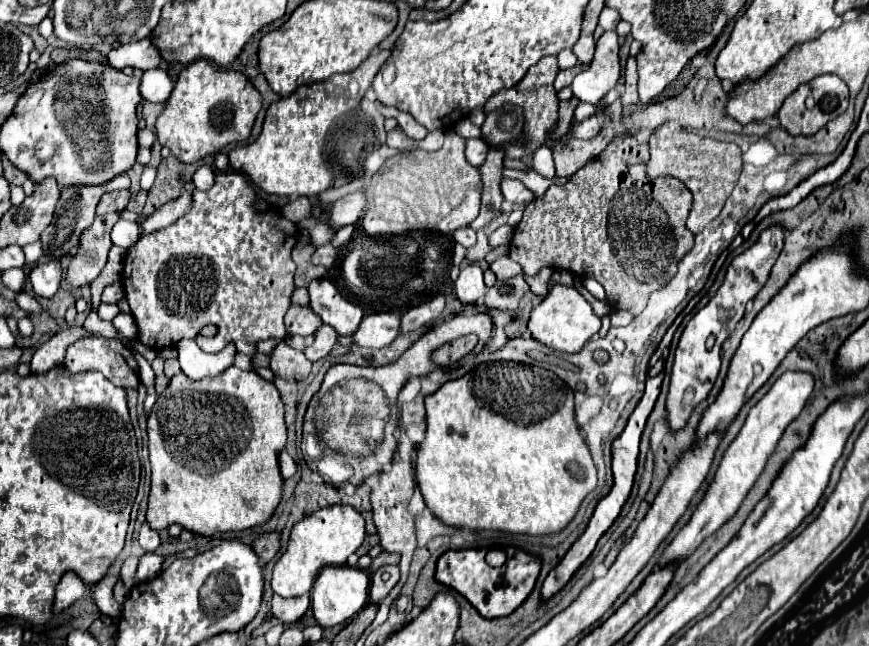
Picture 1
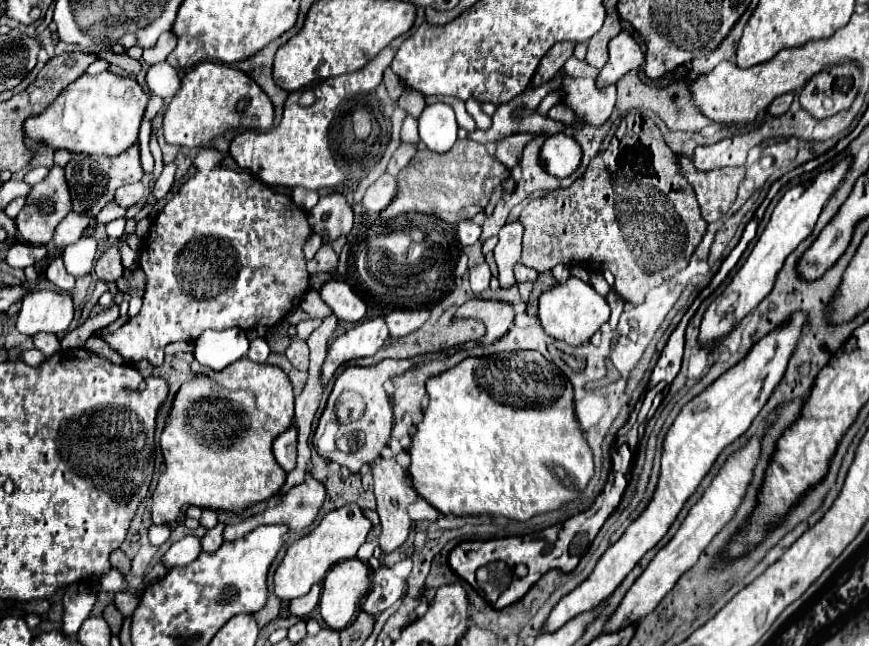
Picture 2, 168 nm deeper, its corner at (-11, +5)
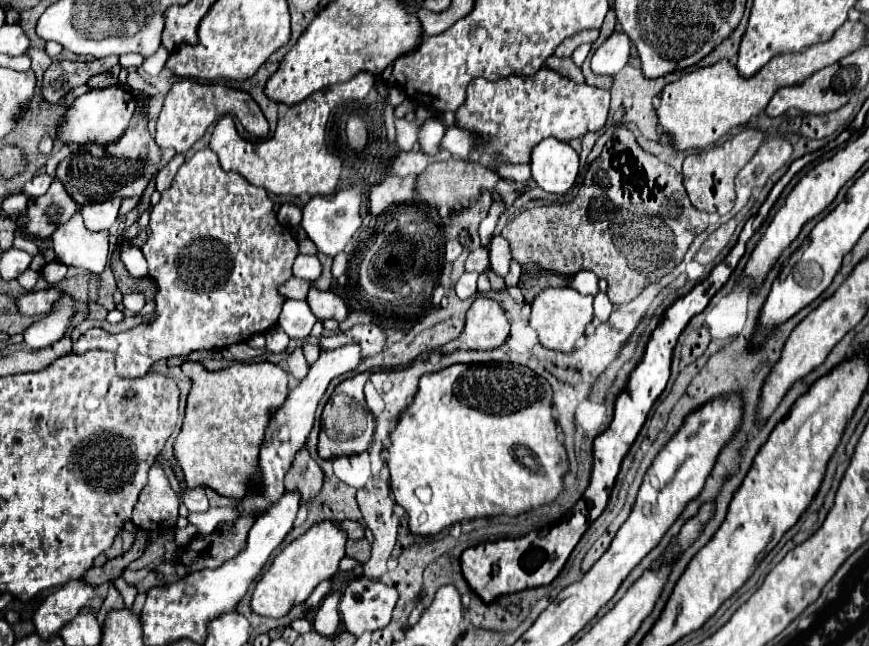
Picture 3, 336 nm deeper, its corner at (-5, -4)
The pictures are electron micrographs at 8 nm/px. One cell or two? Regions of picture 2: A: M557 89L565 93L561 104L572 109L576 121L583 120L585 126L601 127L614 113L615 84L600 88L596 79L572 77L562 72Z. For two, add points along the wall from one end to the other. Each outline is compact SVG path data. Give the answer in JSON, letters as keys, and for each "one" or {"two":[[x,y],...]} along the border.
{"A":"one"}

